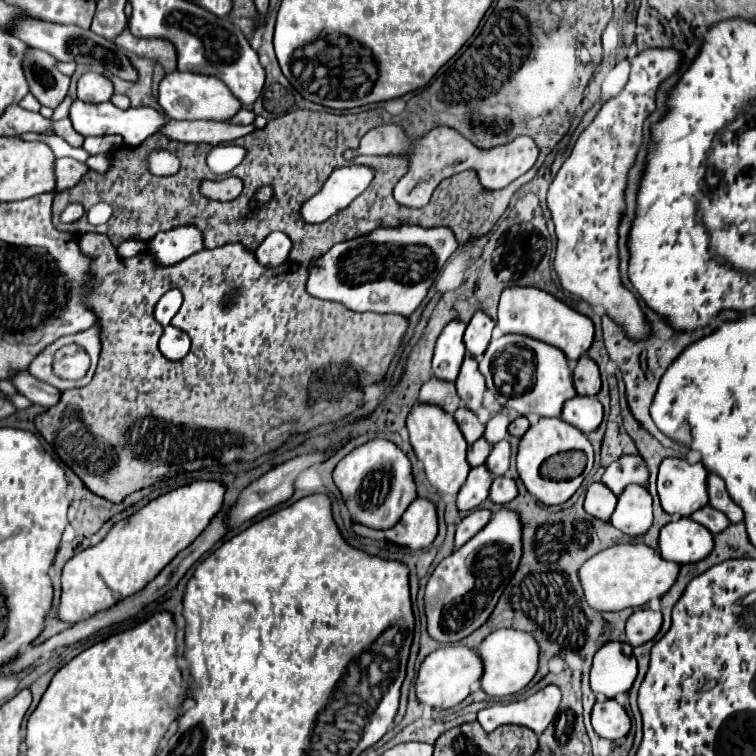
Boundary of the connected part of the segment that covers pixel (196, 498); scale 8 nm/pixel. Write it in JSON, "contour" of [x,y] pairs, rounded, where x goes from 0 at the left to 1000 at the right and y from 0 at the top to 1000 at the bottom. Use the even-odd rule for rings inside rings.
{"contour":[[[254,638],[201,661],[169,688],[153,690],[135,717],[103,730],[85,746],[82,788],[74,817],[79,823],[101,825],[185,783],[185,778],[190,778],[235,730],[267,706],[286,677],[291,677],[294,664],[294,640]]]}

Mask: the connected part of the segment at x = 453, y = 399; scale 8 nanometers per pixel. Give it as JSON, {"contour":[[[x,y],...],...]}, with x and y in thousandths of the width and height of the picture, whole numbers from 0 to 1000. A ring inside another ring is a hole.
{"contour":[[[571,500],[558,511],[553,532],[577,534],[579,540],[585,540],[593,548],[601,548],[608,540],[608,526],[603,521],[601,508],[579,503],[579,500]]]}

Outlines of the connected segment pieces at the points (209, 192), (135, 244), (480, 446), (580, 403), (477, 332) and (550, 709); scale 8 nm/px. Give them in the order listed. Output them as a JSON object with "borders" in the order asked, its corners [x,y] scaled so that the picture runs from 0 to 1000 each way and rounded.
{"borders":[[[[296,235],[296,238],[267,238],[265,254],[269,259],[291,267],[313,262],[321,251],[321,241],[316,235]]],[[[169,315],[169,317],[164,317],[164,320],[156,325],[156,336],[159,336],[161,341],[180,339],[180,336],[185,336],[185,333],[190,333],[190,331],[193,331],[193,323],[196,323],[196,320],[188,320],[188,317],[175,317],[175,315]]],[[[640,579],[630,582],[630,585],[619,593],[619,614],[622,614],[622,619],[630,619],[630,616],[640,614],[643,606],[646,606],[646,601],[648,601],[646,585],[643,585]]],[[[759,524],[743,540],[743,556],[762,563],[767,571],[786,571],[799,553],[799,540],[791,526],[780,524]]],[[[630,413],[624,418],[614,439],[614,455],[624,474],[635,474],[640,468],[640,460],[646,460],[648,455],[651,434],[653,434],[653,426],[640,413]]],[[[733,905],[712,913],[709,918],[675,929],[675,931],[656,931],[632,942],[632,955],[643,968],[656,966],[664,958],[685,958],[701,963],[706,971],[717,971],[722,960],[738,942],[741,931],[741,913]]]]}

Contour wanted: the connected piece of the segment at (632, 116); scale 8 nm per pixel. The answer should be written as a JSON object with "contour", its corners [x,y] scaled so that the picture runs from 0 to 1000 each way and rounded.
{"contour":[[[854,63],[839,77],[831,77],[836,93],[825,119],[799,138],[786,161],[772,172],[751,212],[738,225],[725,249],[725,278],[735,299],[738,328],[733,339],[733,357],[746,384],[767,392],[786,407],[799,407],[802,418],[820,434],[833,450],[852,450],[862,444],[862,429],[854,423],[841,392],[825,381],[820,370],[820,339],[817,339],[817,299],[825,288],[831,228],[841,214],[852,159],[868,146],[870,114],[897,95],[902,85],[894,63]]]}

